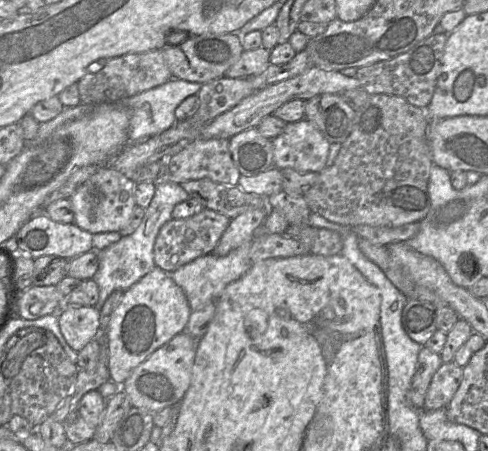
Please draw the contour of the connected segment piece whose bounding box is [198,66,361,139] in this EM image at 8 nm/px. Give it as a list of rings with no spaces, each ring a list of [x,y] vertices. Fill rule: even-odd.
[[[310,66],[301,74],[268,85],[243,98],[230,110],[222,113],[206,124],[202,128],[198,139],[229,139],[239,132],[257,127],[262,118],[273,114],[276,109],[290,100],[307,100],[322,93],[342,94],[345,91],[358,88],[361,88],[361,83],[356,77],[341,74],[339,70],[325,70],[316,66]]]

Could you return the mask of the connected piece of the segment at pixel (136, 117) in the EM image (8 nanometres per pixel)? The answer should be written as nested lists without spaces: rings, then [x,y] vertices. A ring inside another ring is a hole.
[[[170,79],[166,83],[151,88],[125,100],[118,101],[129,111],[128,138],[130,144],[140,144],[152,136],[163,133],[171,128],[177,119],[175,110],[188,96],[197,95],[202,84],[180,79]]]

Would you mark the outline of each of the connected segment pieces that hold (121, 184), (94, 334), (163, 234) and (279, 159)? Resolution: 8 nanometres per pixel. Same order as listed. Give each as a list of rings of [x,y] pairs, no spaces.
[[[109,165],[99,168],[68,199],[74,210],[74,224],[92,234],[119,232],[127,226],[137,205],[134,182]]]
[[[65,305],[57,315],[66,342],[76,352],[97,338],[104,324],[100,310],[95,306]]]
[[[204,208],[198,214],[188,218],[167,221],[159,230],[154,243],[156,267],[171,273],[198,257],[210,254],[229,226],[230,221],[231,219],[228,217],[208,208]]]
[[[307,119],[287,123],[281,134],[272,139],[273,165],[283,170],[294,169],[298,172],[319,173],[326,167],[330,142]]]

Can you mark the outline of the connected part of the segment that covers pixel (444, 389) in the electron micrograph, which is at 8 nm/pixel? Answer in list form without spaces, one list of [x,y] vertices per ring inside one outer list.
[[[454,361],[442,363],[437,372],[432,377],[429,385],[423,409],[434,411],[446,408],[463,378],[463,368]]]

